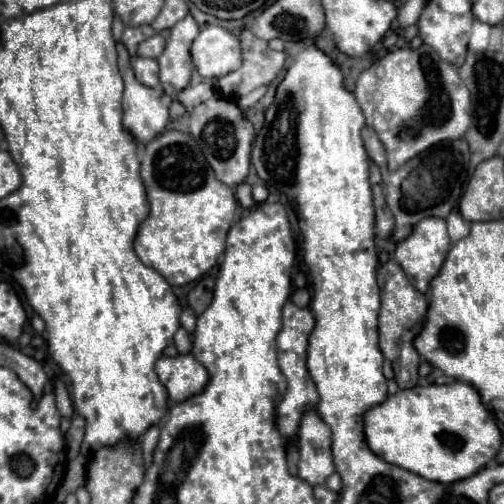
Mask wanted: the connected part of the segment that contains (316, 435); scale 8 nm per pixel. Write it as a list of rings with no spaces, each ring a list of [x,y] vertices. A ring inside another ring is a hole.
[[[308,409],[300,421],[298,431],[300,441],[300,463],[298,475],[310,485],[322,485],[332,473],[332,449],[330,449],[330,429],[320,421],[314,409]]]

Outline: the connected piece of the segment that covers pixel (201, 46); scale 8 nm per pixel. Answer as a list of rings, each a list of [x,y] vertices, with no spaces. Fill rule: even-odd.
[[[208,25],[192,43],[192,63],[202,77],[224,77],[242,65],[240,39],[222,27]]]

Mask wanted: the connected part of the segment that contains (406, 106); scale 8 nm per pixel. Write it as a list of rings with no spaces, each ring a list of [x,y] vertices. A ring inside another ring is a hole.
[[[422,45],[416,51],[406,47],[386,53],[358,77],[354,97],[360,103],[368,125],[386,147],[390,171],[396,171],[408,159],[438,141],[460,139],[472,121],[470,93],[456,67],[444,63],[428,45]]]

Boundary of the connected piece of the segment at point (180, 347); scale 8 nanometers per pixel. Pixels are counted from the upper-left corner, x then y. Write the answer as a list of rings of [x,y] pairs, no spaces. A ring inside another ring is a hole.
[[[180,327],[174,335],[174,345],[180,354],[186,354],[191,351],[192,342],[189,333]]]

